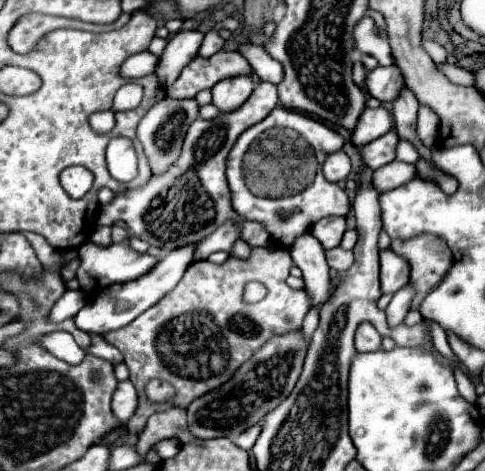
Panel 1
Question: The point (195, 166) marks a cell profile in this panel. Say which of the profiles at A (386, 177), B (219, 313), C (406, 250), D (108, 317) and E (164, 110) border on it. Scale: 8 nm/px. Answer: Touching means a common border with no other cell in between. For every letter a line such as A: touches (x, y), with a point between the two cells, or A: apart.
A: apart
B: touches (258, 246)
C: apart
D: touches (179, 246)
E: touches (181, 149)

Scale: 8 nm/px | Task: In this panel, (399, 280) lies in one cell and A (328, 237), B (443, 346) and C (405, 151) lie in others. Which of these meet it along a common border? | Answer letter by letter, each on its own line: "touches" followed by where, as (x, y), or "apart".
A: apart
B: apart
C: apart

